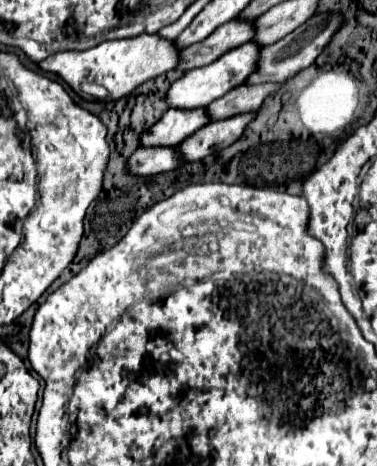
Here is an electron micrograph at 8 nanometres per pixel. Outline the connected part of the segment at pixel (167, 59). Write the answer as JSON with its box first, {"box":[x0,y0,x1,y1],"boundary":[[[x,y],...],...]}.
{"box":[40,35,176,101],"boundary":[[[138,35],[134,39],[120,39],[120,41],[106,41],[100,43],[92,49],[86,51],[64,51],[64,53],[54,53],[40,61],[42,71],[56,73],[62,77],[78,95],[80,95],[80,83],[82,81],[92,81],[100,83],[108,89],[106,101],[116,101],[132,93],[138,85],[144,81],[158,77],[170,69],[176,67],[176,47],[172,41],[164,41],[158,35]]]}

